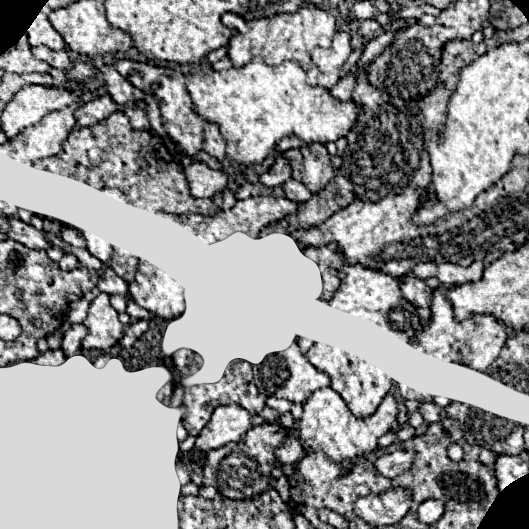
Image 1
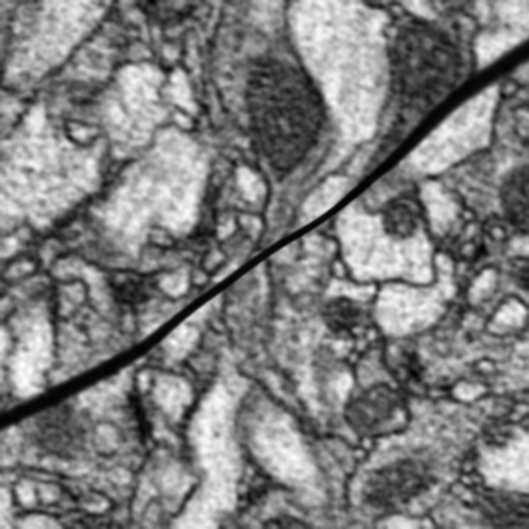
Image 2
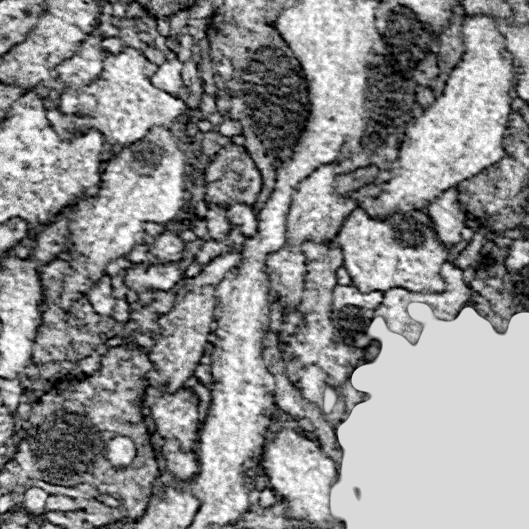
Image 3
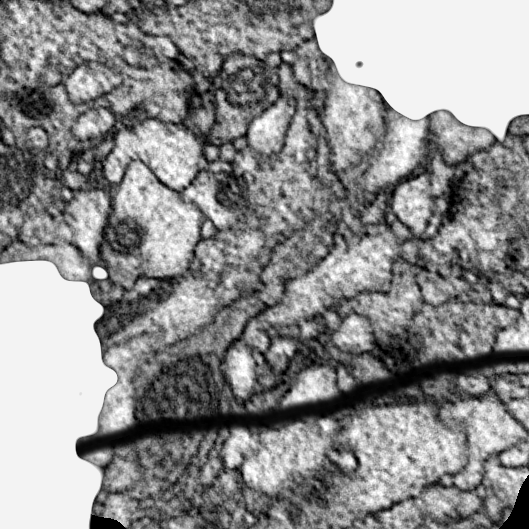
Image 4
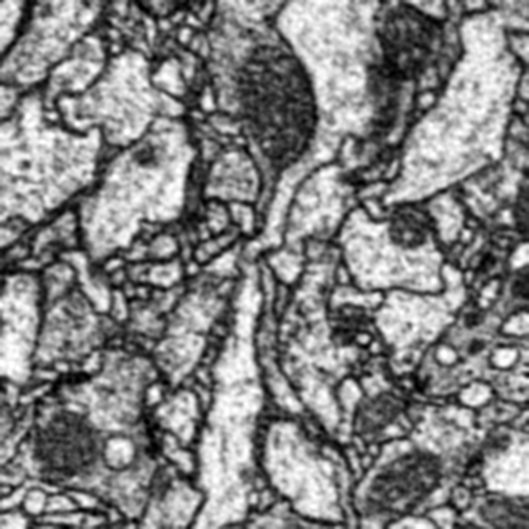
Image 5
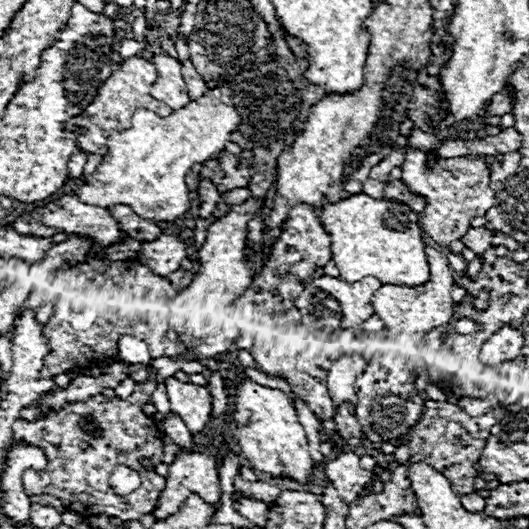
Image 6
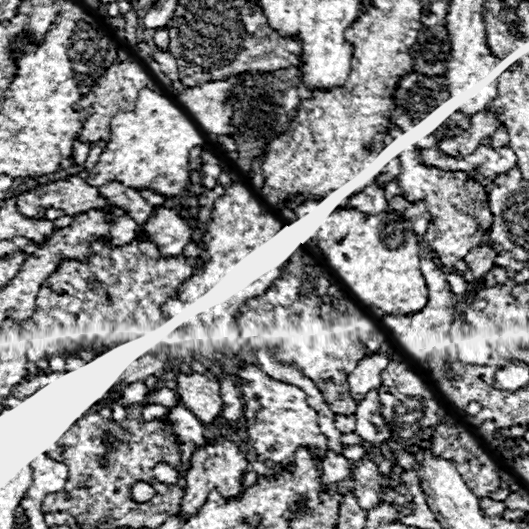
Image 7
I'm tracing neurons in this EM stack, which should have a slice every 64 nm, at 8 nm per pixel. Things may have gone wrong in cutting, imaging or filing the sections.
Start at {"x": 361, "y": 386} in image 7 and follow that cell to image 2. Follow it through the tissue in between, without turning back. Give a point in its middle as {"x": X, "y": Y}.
{"x": 338, "y": 383}

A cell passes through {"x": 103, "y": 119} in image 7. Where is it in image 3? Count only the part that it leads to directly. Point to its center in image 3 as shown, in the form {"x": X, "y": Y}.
{"x": 122, "y": 103}

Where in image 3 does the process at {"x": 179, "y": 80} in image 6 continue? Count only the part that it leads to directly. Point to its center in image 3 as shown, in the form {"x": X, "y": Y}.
{"x": 169, "y": 78}

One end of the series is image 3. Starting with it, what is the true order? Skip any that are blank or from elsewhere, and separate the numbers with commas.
3, 5, 2, 4, 1, 6, 7

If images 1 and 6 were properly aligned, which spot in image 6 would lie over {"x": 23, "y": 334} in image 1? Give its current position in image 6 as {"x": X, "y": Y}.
{"x": 142, "y": 472}

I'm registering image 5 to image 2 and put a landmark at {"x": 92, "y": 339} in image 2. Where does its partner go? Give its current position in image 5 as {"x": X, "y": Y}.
{"x": 80, "y": 322}

